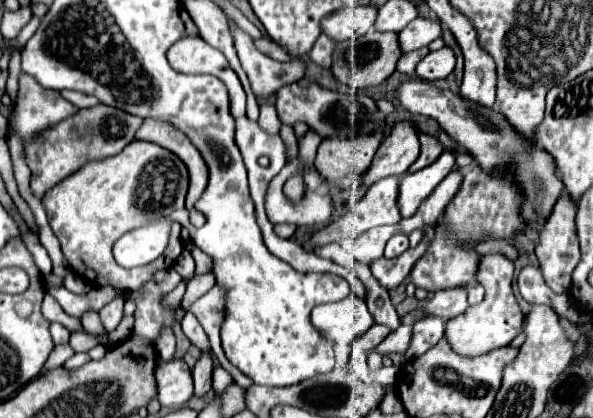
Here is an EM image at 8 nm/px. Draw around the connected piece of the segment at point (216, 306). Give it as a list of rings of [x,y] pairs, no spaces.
[[[213,285],[211,291],[207,291],[201,299],[197,299],[191,305],[191,313],[195,313],[195,317],[203,325],[203,329],[205,329],[205,333],[209,337],[209,343],[211,343],[211,351],[217,357],[217,361],[221,363],[221,367],[227,369],[233,375],[233,379],[235,379],[237,385],[241,385],[243,389],[251,387],[253,381],[247,379],[239,369],[235,369],[227,361],[227,357],[223,353],[223,347],[221,347],[219,329],[221,329],[221,323],[223,323],[223,289],[219,289],[219,285]]]

